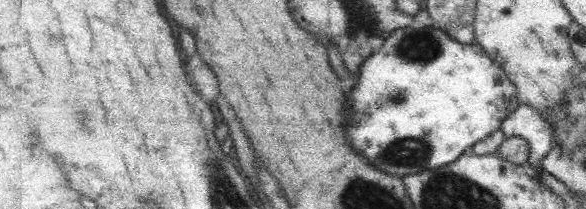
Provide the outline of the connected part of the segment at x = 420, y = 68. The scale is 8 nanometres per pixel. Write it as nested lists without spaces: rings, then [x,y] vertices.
[[[423,26],[421,29],[413,29],[413,27],[404,27],[384,37],[379,42],[374,54],[362,65],[359,80],[352,93],[348,94],[348,107],[346,107],[346,116],[348,117],[346,119],[347,133],[351,137],[353,147],[357,151],[361,151],[374,166],[391,175],[395,174],[403,178],[407,174],[418,174],[424,170],[435,169],[435,167],[441,167],[441,165],[457,161],[465,152],[472,150],[476,143],[483,142],[484,139],[501,130],[504,121],[512,113],[515,113],[521,104],[518,89],[512,79],[506,74],[501,64],[485,52],[483,47],[477,44],[459,43],[459,41],[449,36],[448,32],[439,28]]]

